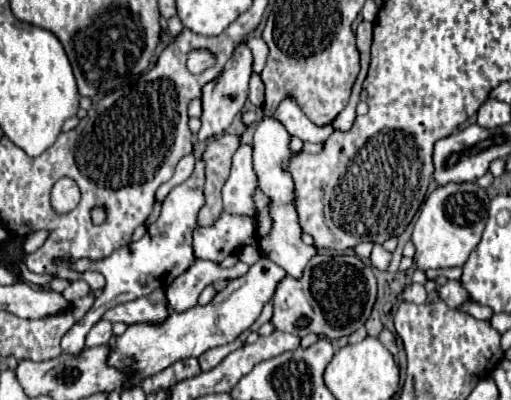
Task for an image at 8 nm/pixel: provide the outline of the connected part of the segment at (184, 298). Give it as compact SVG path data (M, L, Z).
M196 260L188 272L182 272L168 288L166 292L170 294L168 300L172 300L172 310L174 312L186 312L198 302L200 292L212 284L212 282L224 282L236 276L242 276L248 270L246 264L238 262L236 266L222 270L216 262L212 260Z

